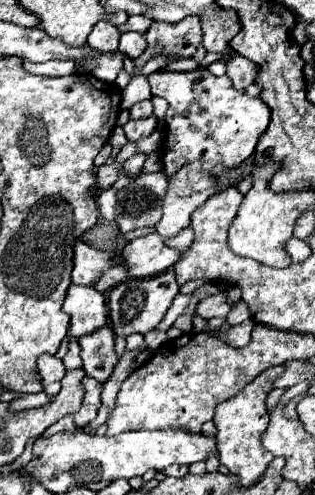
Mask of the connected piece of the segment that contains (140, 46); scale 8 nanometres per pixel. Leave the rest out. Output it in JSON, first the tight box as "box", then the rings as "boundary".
{"box":[119,33,147,59],"boundary":[[[123,33],[119,39],[119,51],[131,59],[137,59],[145,51],[145,47],[147,47],[147,41],[145,41],[145,35],[141,33]]]}

